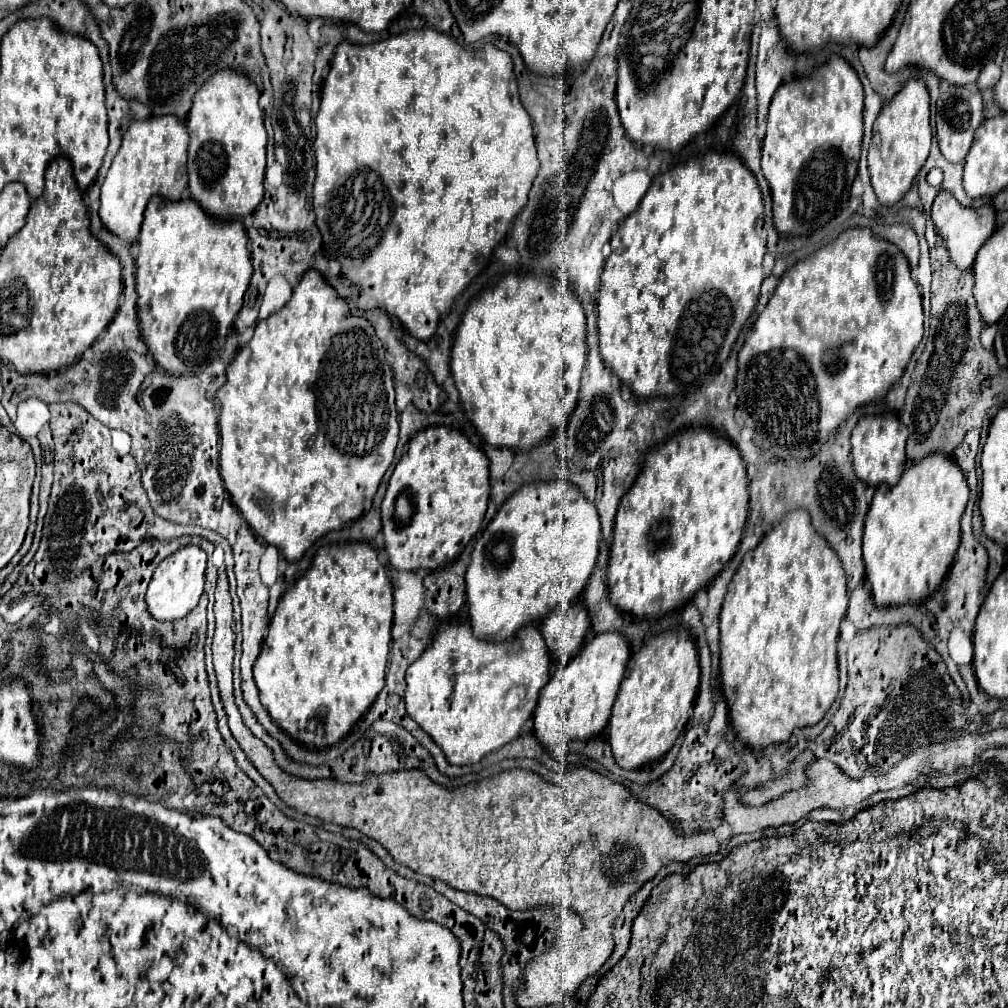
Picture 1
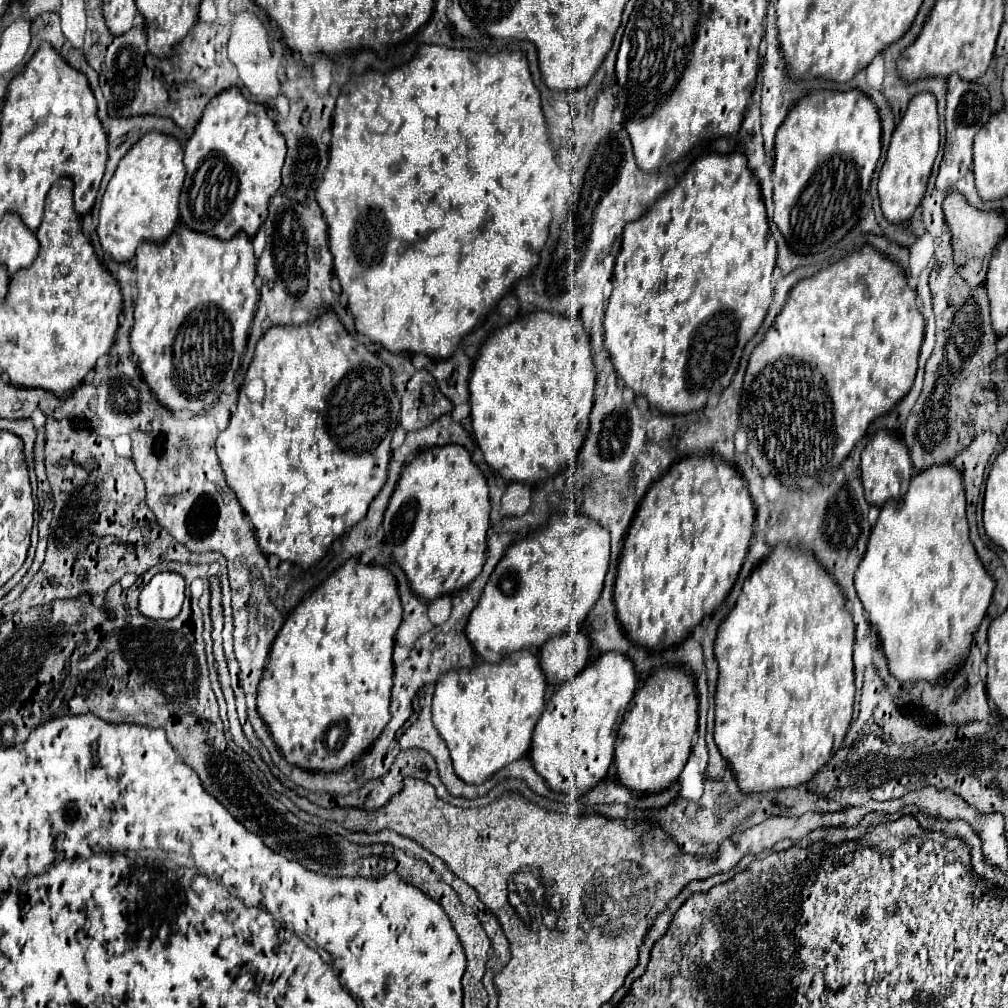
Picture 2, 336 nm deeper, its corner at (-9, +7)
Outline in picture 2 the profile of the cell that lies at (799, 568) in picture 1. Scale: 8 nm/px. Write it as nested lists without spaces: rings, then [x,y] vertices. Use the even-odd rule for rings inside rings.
[[[774,547],[744,581],[734,609],[718,627],[714,647],[720,667],[714,741],[744,793],[798,787],[840,749],[854,705],[852,645],[852,615],[834,577],[814,555],[806,557],[800,551]]]

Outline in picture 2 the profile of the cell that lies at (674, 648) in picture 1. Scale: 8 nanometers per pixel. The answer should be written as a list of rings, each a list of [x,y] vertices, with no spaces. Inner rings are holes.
[[[682,667],[652,673],[634,693],[618,729],[614,751],[618,781],[636,793],[652,793],[672,785],[686,765],[696,729],[698,695],[694,679]]]

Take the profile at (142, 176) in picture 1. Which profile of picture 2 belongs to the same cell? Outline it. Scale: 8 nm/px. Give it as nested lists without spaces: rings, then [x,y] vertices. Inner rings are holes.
[[[148,133],[140,143],[134,143],[118,163],[118,169],[102,197],[98,223],[100,245],[114,261],[128,263],[142,241],[164,243],[178,225],[178,197],[186,175],[182,159],[184,149],[176,137]]]

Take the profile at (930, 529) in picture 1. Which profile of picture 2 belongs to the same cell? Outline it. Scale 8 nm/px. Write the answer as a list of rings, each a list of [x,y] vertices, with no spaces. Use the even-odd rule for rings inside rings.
[[[946,463],[930,467],[912,477],[908,493],[900,501],[888,501],[872,529],[868,549],[856,571],[856,593],[878,629],[880,645],[888,659],[890,673],[900,681],[926,679],[934,683],[938,677],[960,667],[968,655],[972,631],[978,629],[992,599],[994,581],[984,571],[974,545],[968,537],[966,499],[962,473]]]

